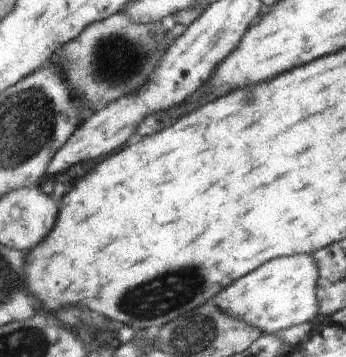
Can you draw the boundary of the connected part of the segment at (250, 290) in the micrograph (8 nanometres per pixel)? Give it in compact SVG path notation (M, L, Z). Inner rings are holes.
M312 254L274 258L220 291L214 297L215 306L227 316L259 328L263 334L281 332L312 321L319 315L316 293L318 276L317 264Z

